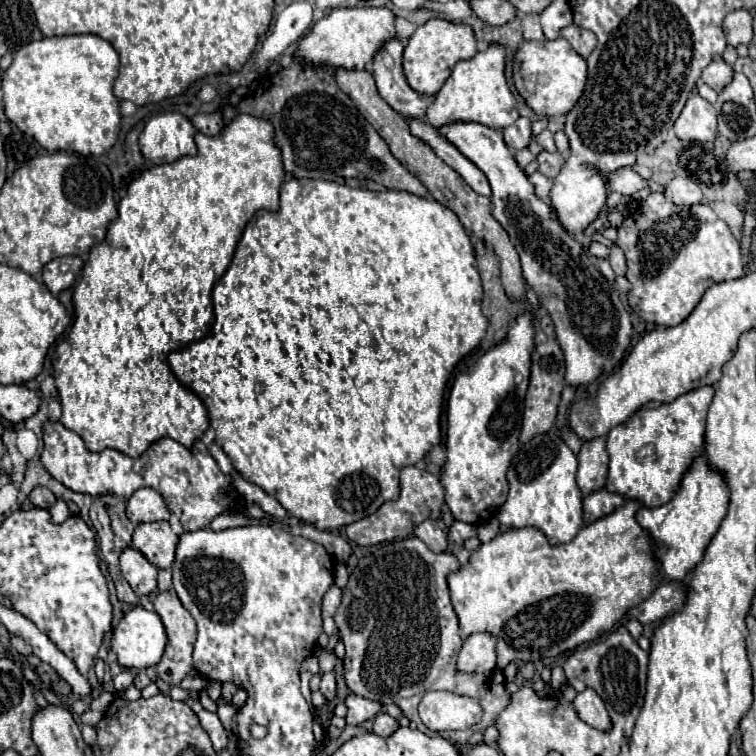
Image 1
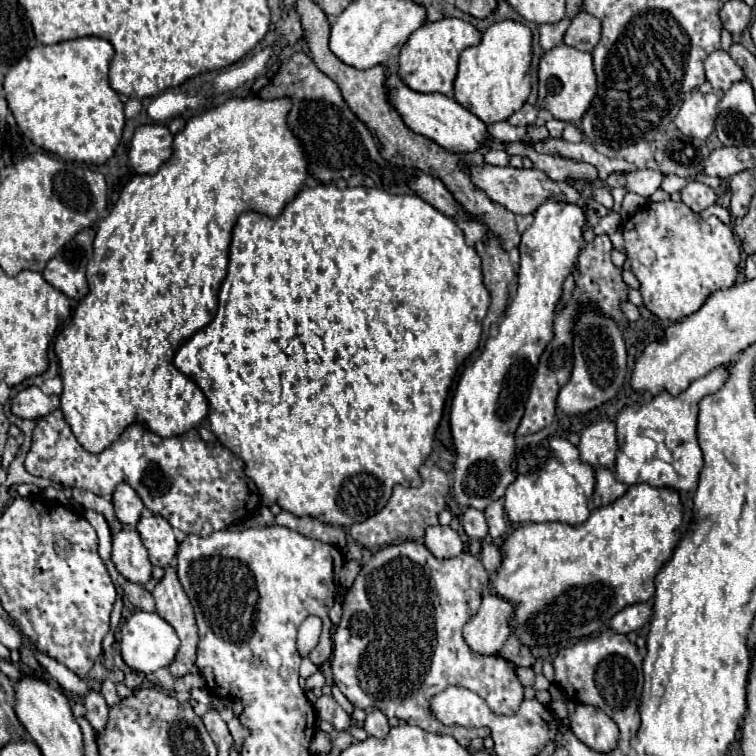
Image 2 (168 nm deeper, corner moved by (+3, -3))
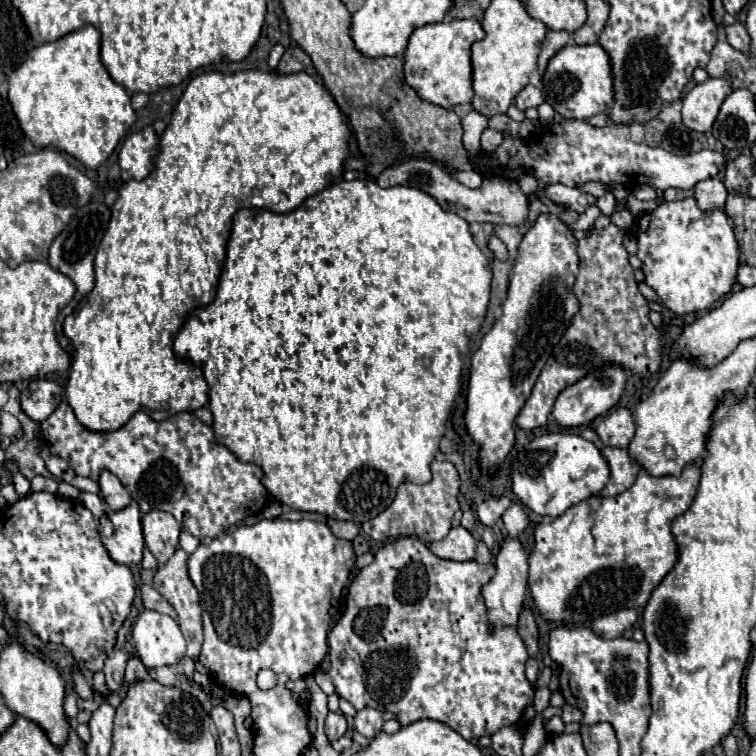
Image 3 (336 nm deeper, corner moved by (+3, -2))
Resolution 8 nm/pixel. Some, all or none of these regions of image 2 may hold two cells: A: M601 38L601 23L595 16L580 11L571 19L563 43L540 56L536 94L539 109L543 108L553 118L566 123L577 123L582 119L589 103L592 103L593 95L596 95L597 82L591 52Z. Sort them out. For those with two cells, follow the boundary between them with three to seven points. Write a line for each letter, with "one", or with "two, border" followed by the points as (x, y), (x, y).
A: two, border (563, 43), (577, 48), (590, 53)

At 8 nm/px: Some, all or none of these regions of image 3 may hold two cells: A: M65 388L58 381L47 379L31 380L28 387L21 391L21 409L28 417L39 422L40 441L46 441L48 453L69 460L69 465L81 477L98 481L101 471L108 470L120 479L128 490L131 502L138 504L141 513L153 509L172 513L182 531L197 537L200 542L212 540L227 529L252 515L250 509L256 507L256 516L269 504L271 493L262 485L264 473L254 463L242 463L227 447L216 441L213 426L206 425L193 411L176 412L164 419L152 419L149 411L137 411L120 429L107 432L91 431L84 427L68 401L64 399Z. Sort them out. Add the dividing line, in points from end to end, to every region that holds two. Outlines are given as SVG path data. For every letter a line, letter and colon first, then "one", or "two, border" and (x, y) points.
A: two, border (63, 398), (51, 413), (39, 422)

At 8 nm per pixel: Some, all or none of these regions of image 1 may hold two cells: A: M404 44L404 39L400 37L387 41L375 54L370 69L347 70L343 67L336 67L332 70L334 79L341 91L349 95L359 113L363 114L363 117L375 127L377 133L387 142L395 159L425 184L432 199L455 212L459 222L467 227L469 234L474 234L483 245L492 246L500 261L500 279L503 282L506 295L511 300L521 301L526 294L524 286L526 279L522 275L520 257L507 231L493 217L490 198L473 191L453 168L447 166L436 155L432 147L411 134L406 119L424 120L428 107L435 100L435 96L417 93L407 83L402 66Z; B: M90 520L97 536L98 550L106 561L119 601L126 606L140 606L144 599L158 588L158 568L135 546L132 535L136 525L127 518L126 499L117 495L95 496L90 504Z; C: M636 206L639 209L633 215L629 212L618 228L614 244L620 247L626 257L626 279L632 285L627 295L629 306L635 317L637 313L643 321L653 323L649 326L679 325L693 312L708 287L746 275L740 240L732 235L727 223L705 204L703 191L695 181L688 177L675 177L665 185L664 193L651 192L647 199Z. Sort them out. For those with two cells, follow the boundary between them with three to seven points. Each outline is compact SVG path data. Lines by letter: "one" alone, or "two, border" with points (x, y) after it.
A: two, border (370, 68), (378, 94), (393, 109), (406, 118)
B: two, border (131, 545), (119, 556), (119, 570), (132, 590), (143, 599)
C: two, border (664, 193), (667, 198), (679, 205), (689, 206), (701, 201), (704, 202)

